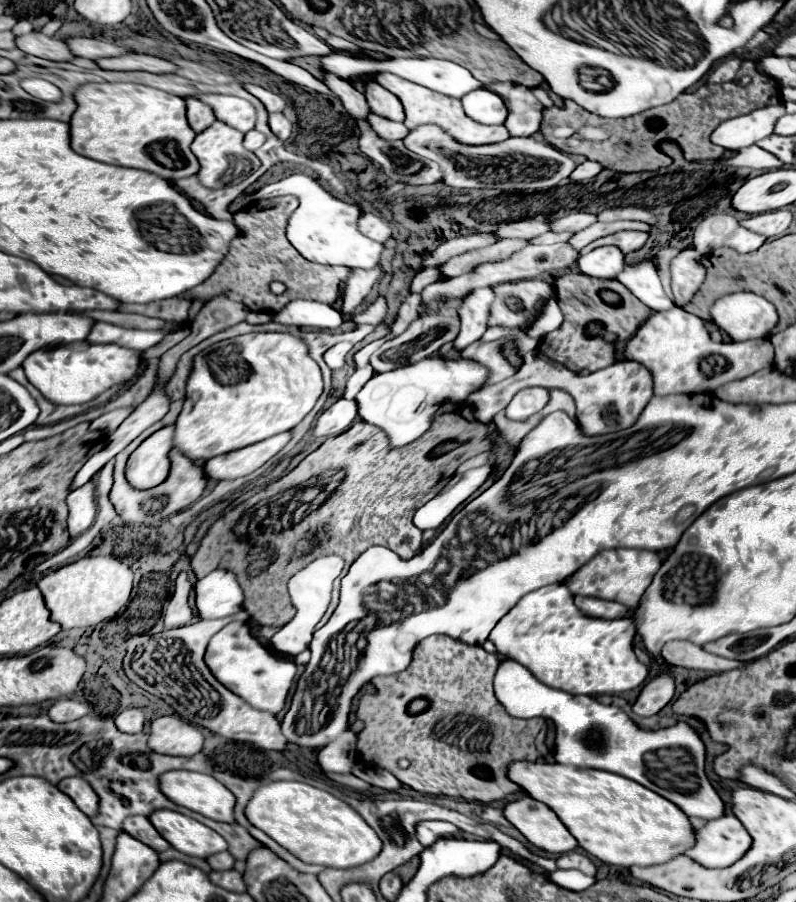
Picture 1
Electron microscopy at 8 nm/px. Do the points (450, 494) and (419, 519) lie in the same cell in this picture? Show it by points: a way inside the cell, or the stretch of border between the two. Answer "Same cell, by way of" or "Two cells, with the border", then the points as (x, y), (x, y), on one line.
Same cell, by way of (436, 511)

